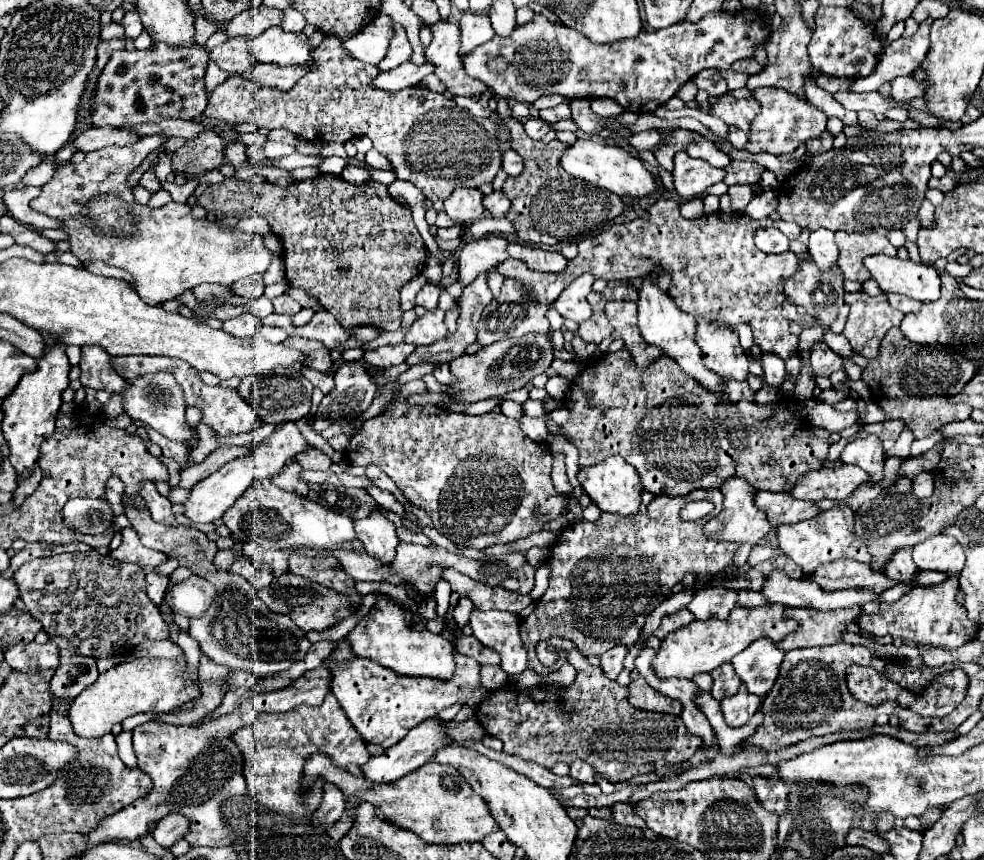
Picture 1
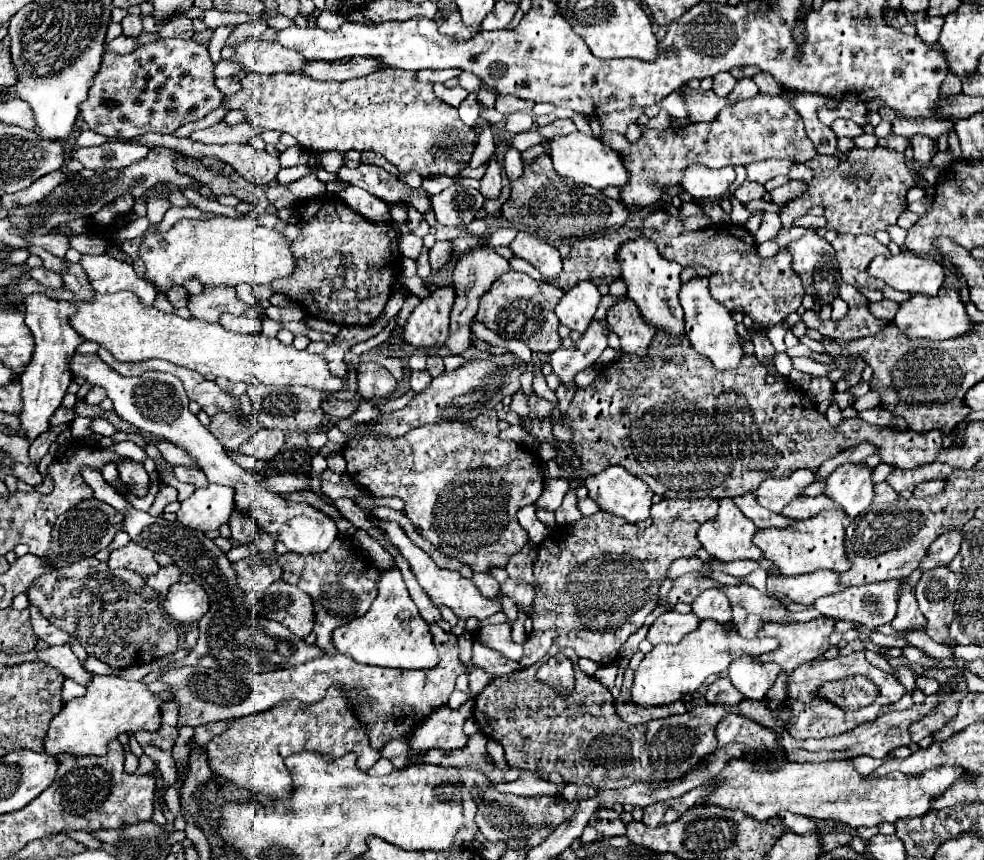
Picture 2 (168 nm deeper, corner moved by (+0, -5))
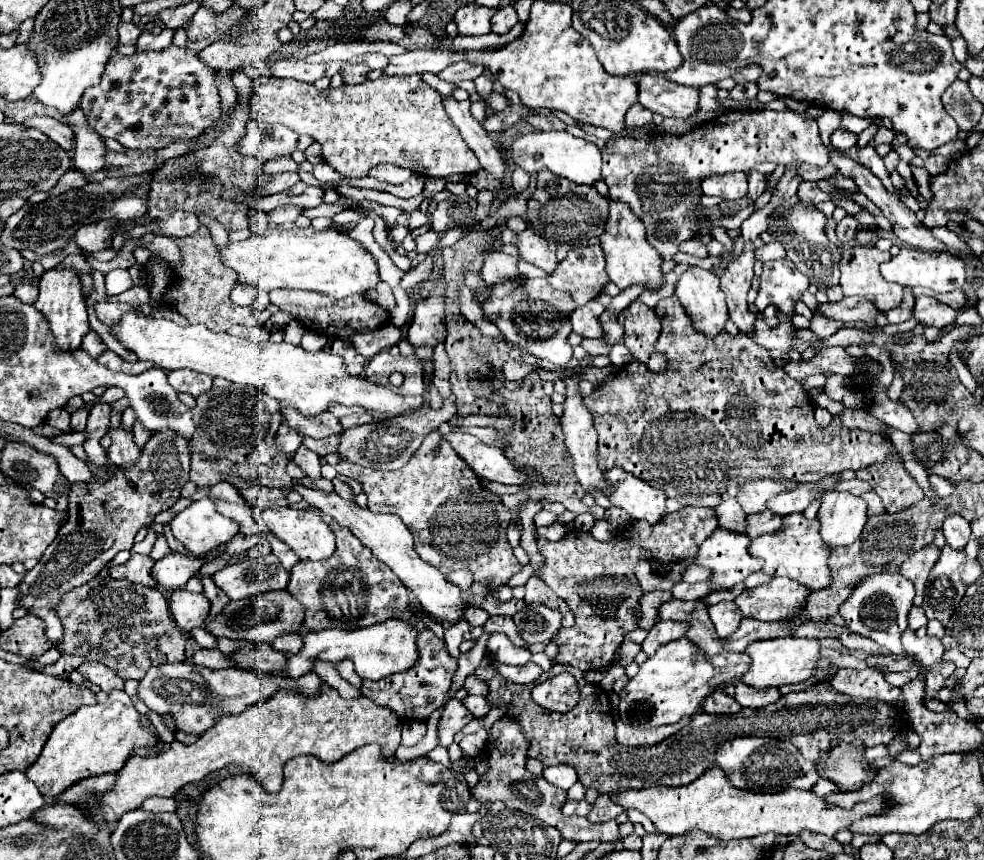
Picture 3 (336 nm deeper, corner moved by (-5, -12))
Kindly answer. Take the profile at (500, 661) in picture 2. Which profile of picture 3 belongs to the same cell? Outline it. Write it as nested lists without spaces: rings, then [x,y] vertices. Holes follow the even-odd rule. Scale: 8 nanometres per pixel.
[[[490,661],[490,663],[496,667],[496,671],[498,671],[504,679],[508,679],[508,681],[512,681],[512,683],[534,683],[534,681],[542,675],[542,669],[540,669],[536,663],[526,663],[526,665],[522,665],[522,667],[502,665],[502,663],[496,663],[496,661]]]

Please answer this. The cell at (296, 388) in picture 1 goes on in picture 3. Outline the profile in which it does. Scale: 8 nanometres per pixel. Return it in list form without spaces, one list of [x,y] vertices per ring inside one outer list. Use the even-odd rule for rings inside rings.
[[[294,411],[292,417],[284,417],[284,423],[288,423],[288,427],[292,427],[294,431],[300,431],[304,437],[312,439],[324,439],[334,433],[342,433],[340,421],[328,411],[314,417],[302,417],[298,411]]]

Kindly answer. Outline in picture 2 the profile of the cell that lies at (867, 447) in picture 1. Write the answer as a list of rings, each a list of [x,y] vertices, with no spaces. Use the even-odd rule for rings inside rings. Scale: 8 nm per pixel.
[[[843,464],[827,478],[823,494],[839,504],[853,520],[863,514],[873,500],[871,470],[863,464]]]

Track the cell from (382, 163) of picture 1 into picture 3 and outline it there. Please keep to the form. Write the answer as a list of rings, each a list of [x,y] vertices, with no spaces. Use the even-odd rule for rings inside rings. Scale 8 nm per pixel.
[[[506,227],[502,231],[502,242],[518,247],[518,253],[524,261],[544,269],[546,273],[554,273],[554,269],[558,267],[556,245],[552,241],[536,235],[532,229],[526,229],[517,235]]]

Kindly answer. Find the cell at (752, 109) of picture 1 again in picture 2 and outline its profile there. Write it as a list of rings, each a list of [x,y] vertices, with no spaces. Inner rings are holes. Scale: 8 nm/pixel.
[[[685,88],[683,100],[687,106],[689,122],[711,122],[719,114],[719,110],[727,104],[727,98],[717,96],[713,90],[691,90]]]

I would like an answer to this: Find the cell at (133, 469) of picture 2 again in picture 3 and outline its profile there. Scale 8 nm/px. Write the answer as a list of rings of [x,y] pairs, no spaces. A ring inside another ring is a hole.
[[[122,427],[116,431],[110,431],[112,435],[112,447],[108,451],[108,459],[116,467],[132,467],[140,459],[140,449],[136,447],[132,433],[124,431]]]

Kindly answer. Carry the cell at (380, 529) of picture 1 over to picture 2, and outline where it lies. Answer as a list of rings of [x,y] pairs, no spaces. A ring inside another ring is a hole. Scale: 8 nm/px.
[[[397,568],[383,572],[379,580],[379,596],[373,600],[367,614],[359,620],[335,628],[331,632],[331,640],[341,654],[351,656],[359,664],[423,670],[439,662],[435,646],[431,644],[431,634],[427,632],[427,622],[419,616],[419,610],[409,598],[407,586]]]

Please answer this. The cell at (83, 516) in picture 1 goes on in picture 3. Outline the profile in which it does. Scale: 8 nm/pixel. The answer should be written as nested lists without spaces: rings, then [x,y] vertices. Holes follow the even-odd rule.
[[[160,431],[150,437],[142,449],[140,461],[130,469],[116,469],[106,479],[92,483],[74,483],[70,489],[68,521],[60,527],[52,545],[44,551],[38,565],[28,571],[20,583],[20,607],[46,623],[46,639],[58,645],[64,629],[56,617],[56,603],[60,597],[96,577],[122,549],[132,549],[134,535],[140,527],[154,521],[160,512],[170,509],[180,489],[186,485],[190,473],[190,445],[174,431]]]

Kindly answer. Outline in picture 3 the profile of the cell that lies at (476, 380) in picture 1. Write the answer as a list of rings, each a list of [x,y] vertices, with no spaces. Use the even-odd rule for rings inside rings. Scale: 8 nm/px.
[[[450,395],[448,399],[444,399],[442,407],[430,409],[428,405],[414,409],[414,411],[406,411],[404,415],[392,415],[386,419],[376,419],[368,425],[360,425],[354,429],[348,429],[342,433],[342,441],[338,445],[338,455],[354,461],[362,467],[370,467],[370,469],[400,469],[408,463],[408,459],[412,457],[412,453],[420,447],[422,439],[432,433],[440,423],[452,421],[456,415],[456,397]]]

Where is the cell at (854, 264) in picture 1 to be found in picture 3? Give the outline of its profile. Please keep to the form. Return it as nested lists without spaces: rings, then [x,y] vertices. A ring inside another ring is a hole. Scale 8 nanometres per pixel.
[[[854,245],[854,247],[848,247],[842,257],[840,257],[840,287],[842,287],[842,293],[844,297],[854,297],[854,295],[860,295],[860,297],[866,297],[868,301],[872,301],[880,311],[890,311],[894,309],[900,301],[902,301],[902,287],[896,285],[896,283],[888,283],[882,279],[878,267],[882,261],[888,261],[890,259],[890,253],[882,253],[878,251],[876,247],[872,245]]]

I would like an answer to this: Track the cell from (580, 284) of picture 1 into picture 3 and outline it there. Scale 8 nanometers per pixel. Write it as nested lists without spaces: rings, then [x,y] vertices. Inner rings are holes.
[[[596,299],[588,301],[582,307],[576,307],[568,317],[572,323],[574,333],[582,335],[582,337],[590,337],[590,339],[598,339],[602,335],[602,327],[598,323],[598,317],[602,315],[604,305],[600,305]]]

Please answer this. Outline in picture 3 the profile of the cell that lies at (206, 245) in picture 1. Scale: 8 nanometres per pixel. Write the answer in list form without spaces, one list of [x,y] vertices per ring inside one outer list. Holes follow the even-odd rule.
[[[268,229],[244,241],[228,241],[218,251],[222,263],[238,273],[238,283],[258,289],[256,303],[271,304],[269,292],[274,289],[304,289],[342,299],[354,293],[366,293],[380,281],[376,261],[368,249],[334,229]]]

